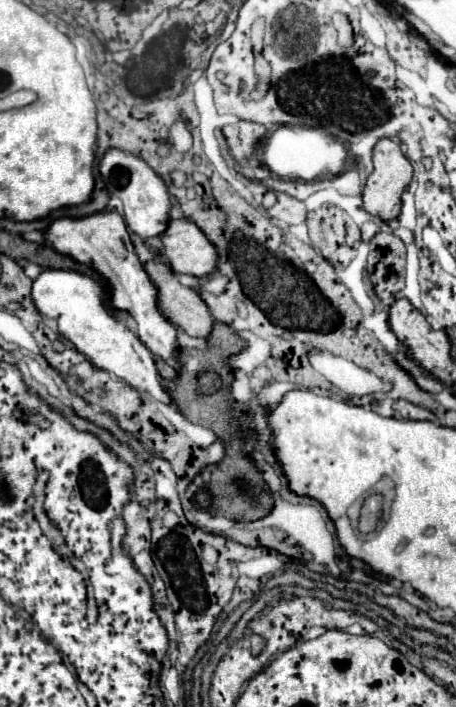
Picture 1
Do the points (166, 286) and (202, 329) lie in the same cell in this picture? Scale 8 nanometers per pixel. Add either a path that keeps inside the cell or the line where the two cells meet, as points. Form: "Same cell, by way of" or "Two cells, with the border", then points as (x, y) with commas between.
Same cell, by way of (180, 312)

